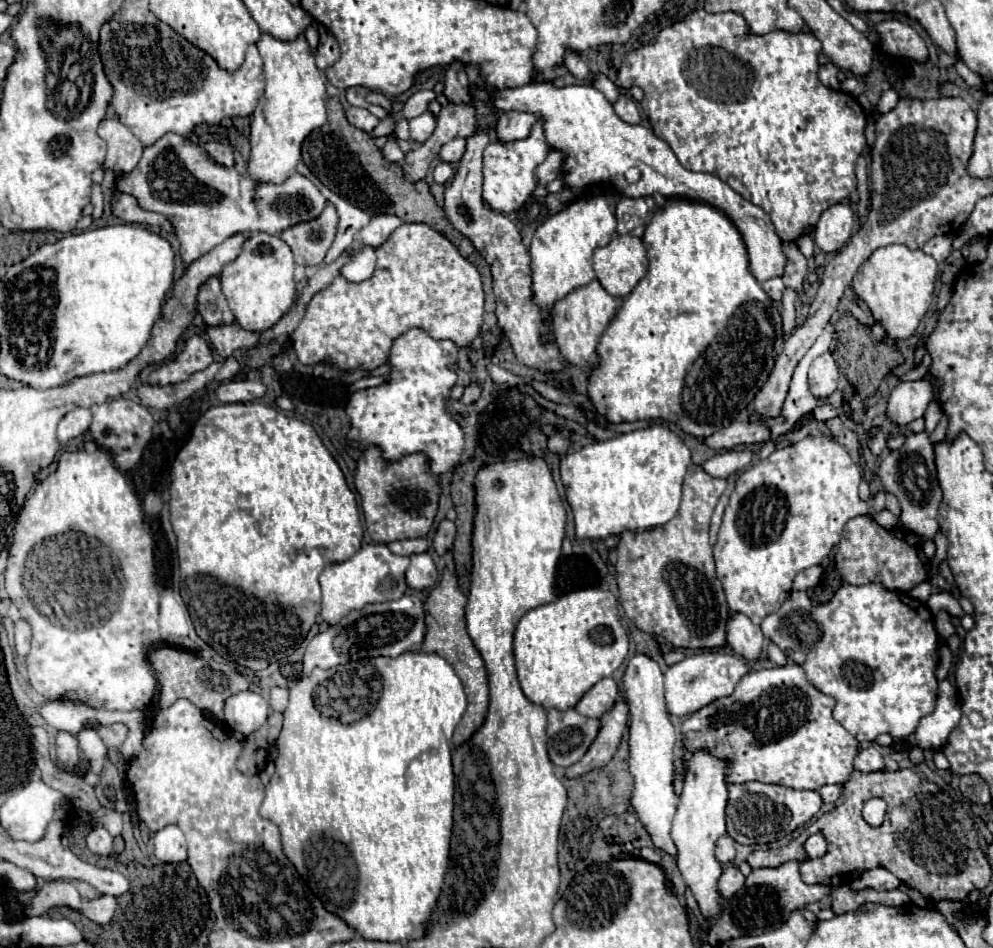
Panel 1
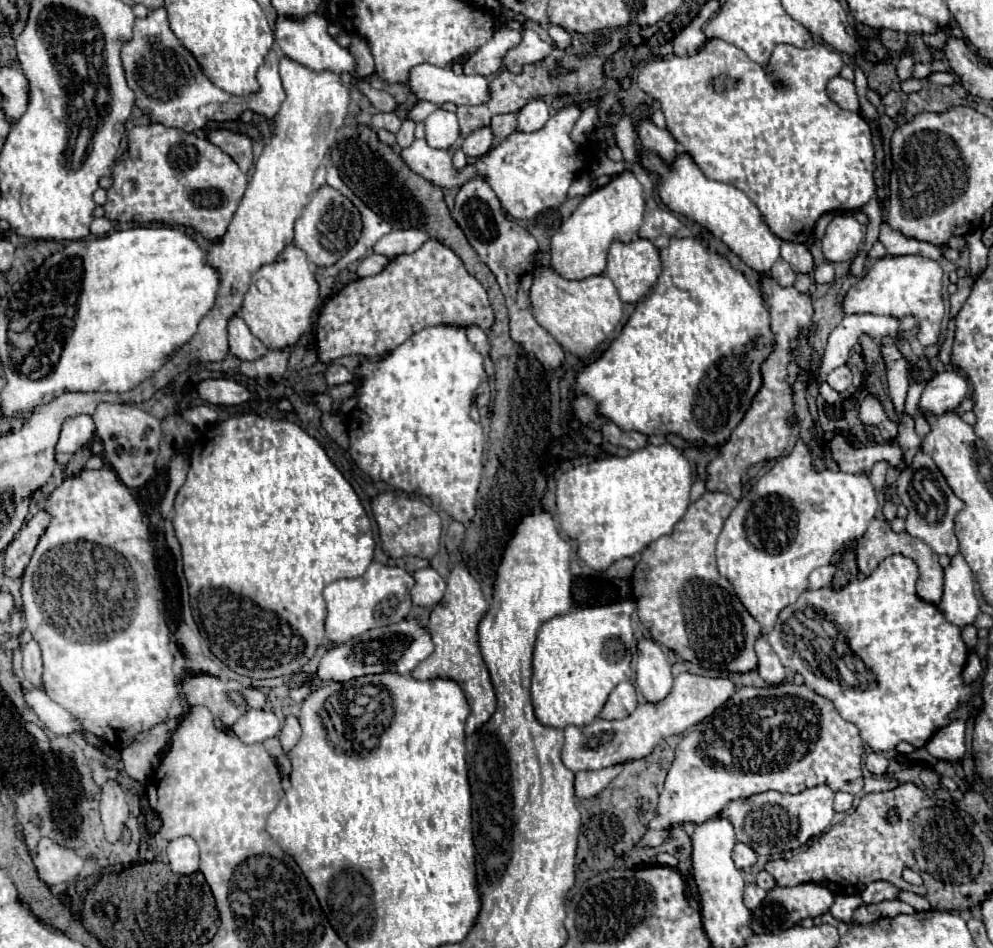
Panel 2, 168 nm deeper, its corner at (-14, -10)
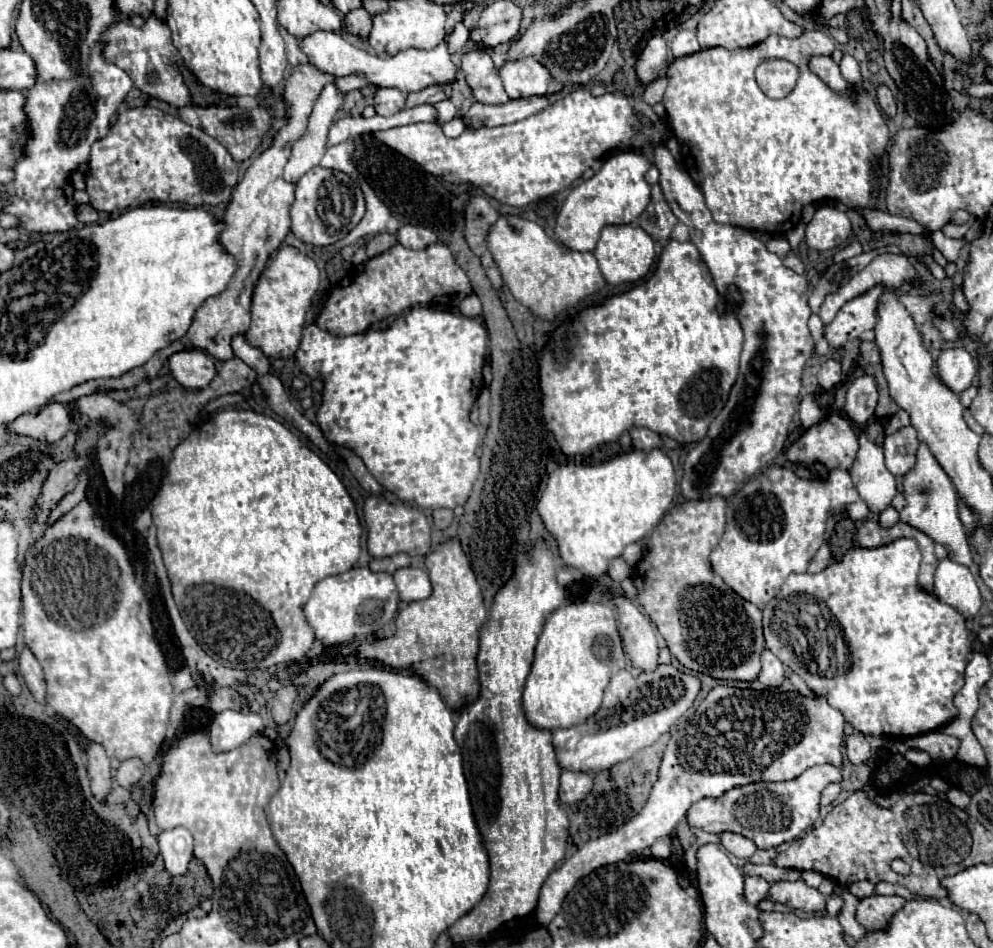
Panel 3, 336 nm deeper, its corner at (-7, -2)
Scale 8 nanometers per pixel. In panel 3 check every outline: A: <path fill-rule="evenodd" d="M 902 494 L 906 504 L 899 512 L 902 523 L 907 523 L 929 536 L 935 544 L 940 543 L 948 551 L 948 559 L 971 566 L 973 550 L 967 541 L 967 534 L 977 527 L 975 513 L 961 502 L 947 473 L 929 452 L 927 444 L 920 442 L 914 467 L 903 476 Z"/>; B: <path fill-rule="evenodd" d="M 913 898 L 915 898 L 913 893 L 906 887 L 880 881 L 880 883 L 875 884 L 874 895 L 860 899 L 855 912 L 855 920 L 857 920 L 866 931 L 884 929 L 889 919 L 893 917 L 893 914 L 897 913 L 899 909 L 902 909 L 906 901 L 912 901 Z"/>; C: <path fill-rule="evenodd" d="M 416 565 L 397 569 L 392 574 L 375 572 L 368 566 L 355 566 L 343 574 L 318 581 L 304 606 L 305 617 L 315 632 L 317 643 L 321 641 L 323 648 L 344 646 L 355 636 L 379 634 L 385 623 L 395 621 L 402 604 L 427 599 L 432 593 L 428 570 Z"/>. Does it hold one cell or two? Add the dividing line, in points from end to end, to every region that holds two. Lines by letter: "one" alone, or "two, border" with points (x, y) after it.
A: two, border (960, 501), (958, 515), (966, 534)
B: two, border (875, 894), (897, 894), (906, 900)
C: two, border (392, 574), (399, 600), (402, 603)

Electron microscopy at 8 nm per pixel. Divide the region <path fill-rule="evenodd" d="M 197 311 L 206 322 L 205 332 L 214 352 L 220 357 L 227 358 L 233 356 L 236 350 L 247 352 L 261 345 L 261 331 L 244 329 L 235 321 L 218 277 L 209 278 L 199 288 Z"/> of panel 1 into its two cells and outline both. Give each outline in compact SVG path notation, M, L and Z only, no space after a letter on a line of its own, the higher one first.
M211 277L203 283L197 294L197 311L207 326L230 324L235 317L222 293L218 277Z
M237 321L207 326L205 332L214 347L215 354L223 358L233 356L236 350L247 352L261 345L262 332L244 329Z

